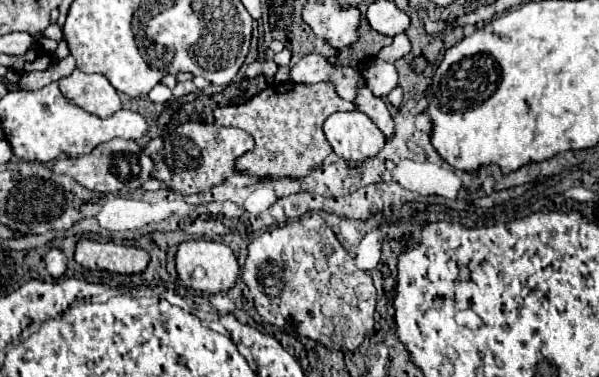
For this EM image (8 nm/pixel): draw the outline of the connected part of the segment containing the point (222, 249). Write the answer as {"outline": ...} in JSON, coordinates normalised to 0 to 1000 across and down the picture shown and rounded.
{"outline":[[[316,637],[302,642],[295,663],[295,721],[299,737],[336,775],[379,775],[399,727],[399,700],[389,663],[372,642],[356,637]]]}

